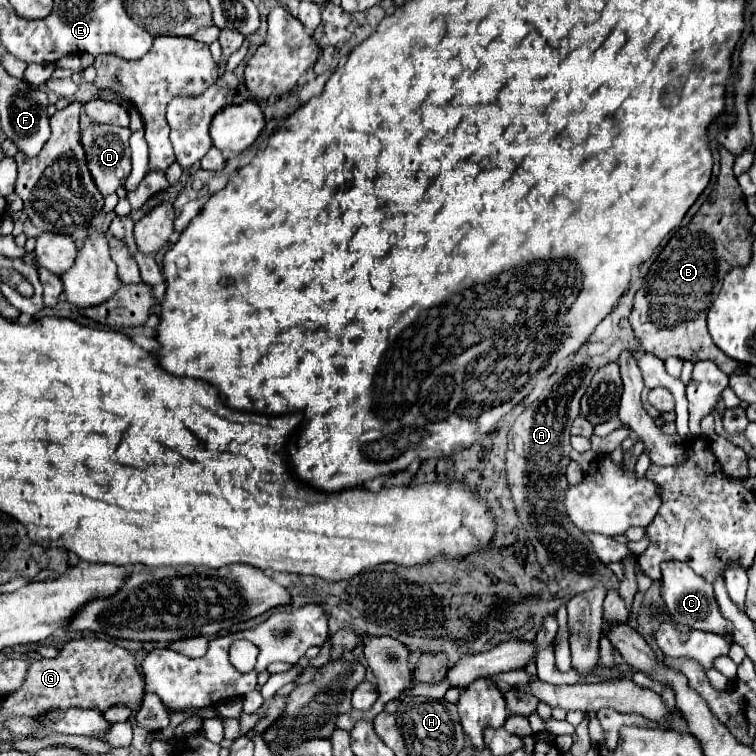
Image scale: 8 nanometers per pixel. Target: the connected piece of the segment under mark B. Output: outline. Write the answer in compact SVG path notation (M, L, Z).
M724 146L718 148L718 154L720 174L714 192L706 198L694 218L672 234L668 244L650 266L642 288L634 296L630 324L644 352L656 354L662 360L668 356L678 356L690 362L712 360L730 376L734 372L746 372L748 366L728 358L720 348L714 346L706 328L706 314L720 292L726 272L732 266L748 264L752 254L750 246L754 242L754 238L750 238L750 226L754 218L746 210L744 194L732 172L736 156Z

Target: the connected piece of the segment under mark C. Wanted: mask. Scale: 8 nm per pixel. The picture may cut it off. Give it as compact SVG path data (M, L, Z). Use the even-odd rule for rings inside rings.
M672 560L672 562L662 562L662 598L666 602L666 608L670 616L696 630L712 632L718 636L730 636L732 634L732 622L728 618L720 616L720 608L716 606L716 596L712 590L712 584L700 578L692 568L688 568L684 562Z

